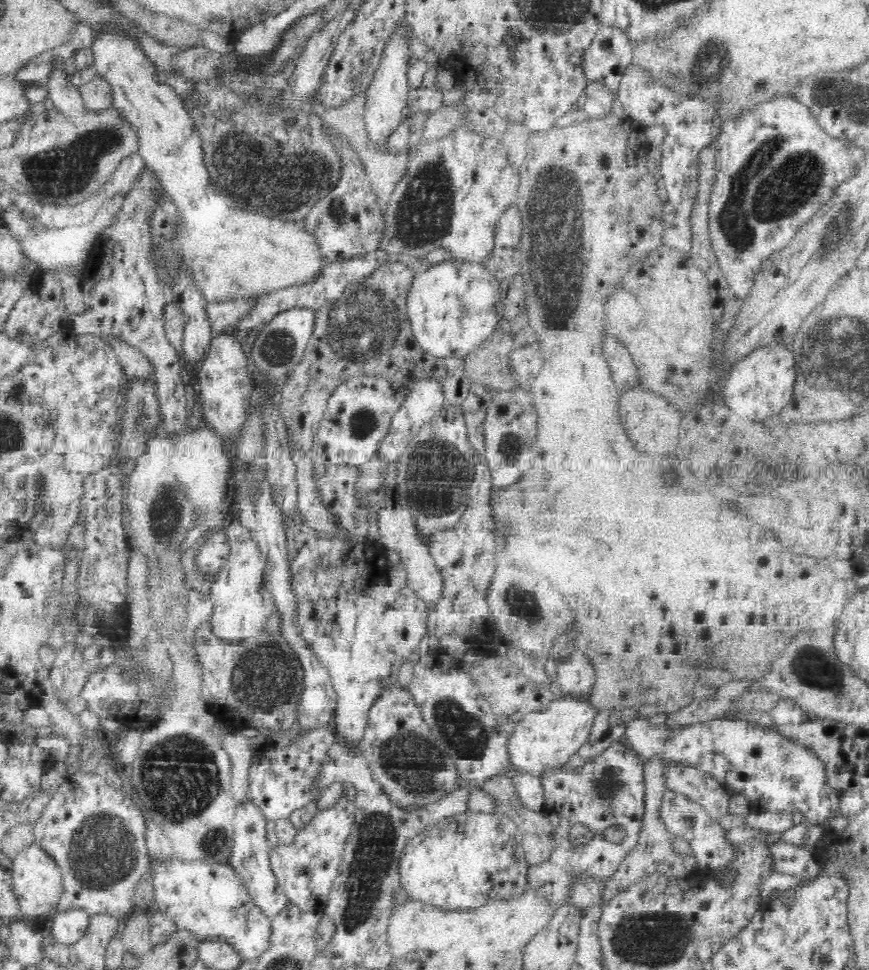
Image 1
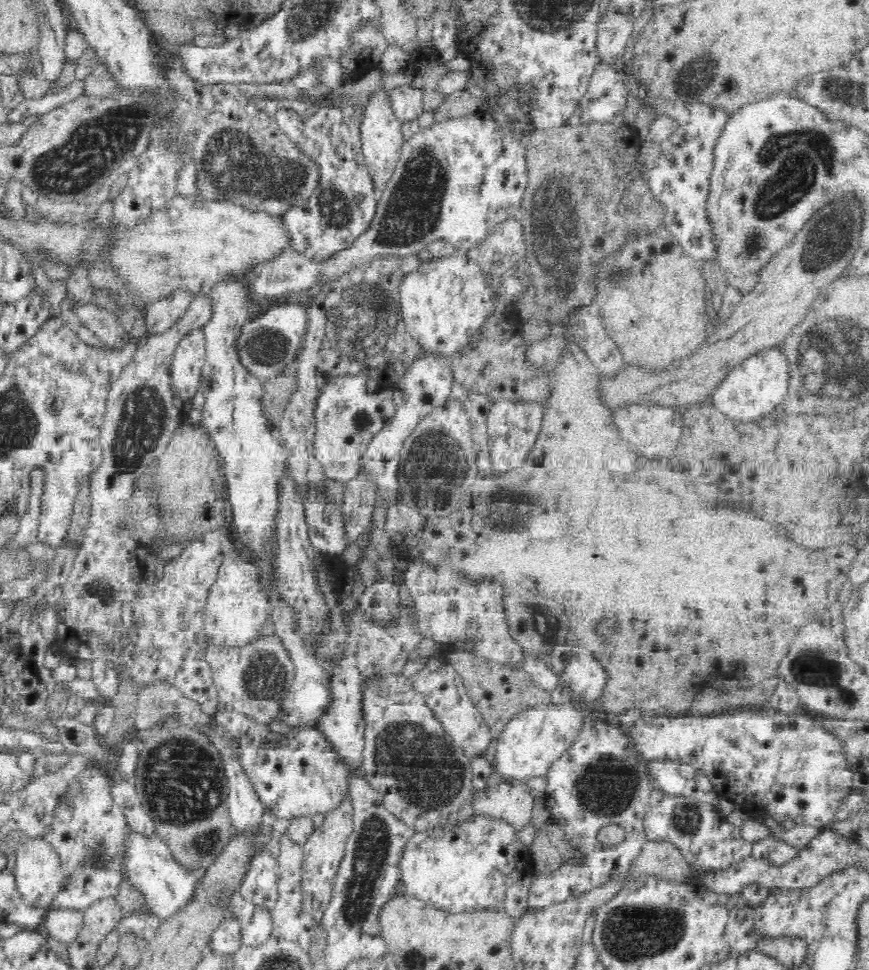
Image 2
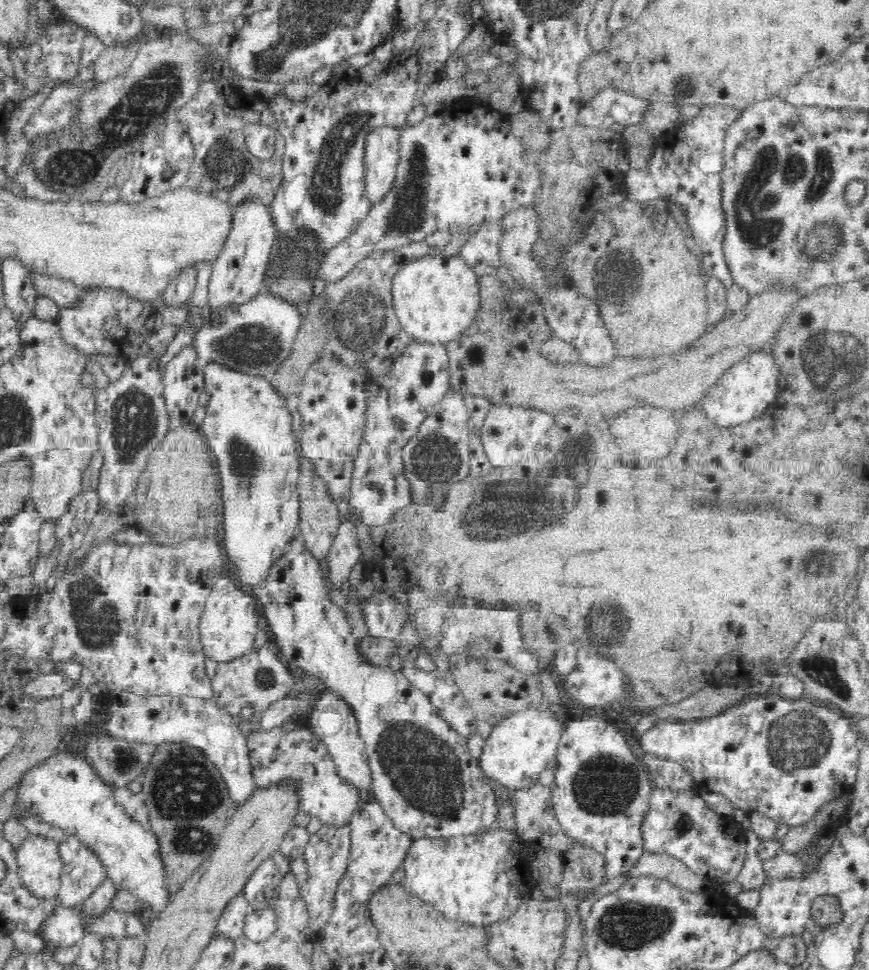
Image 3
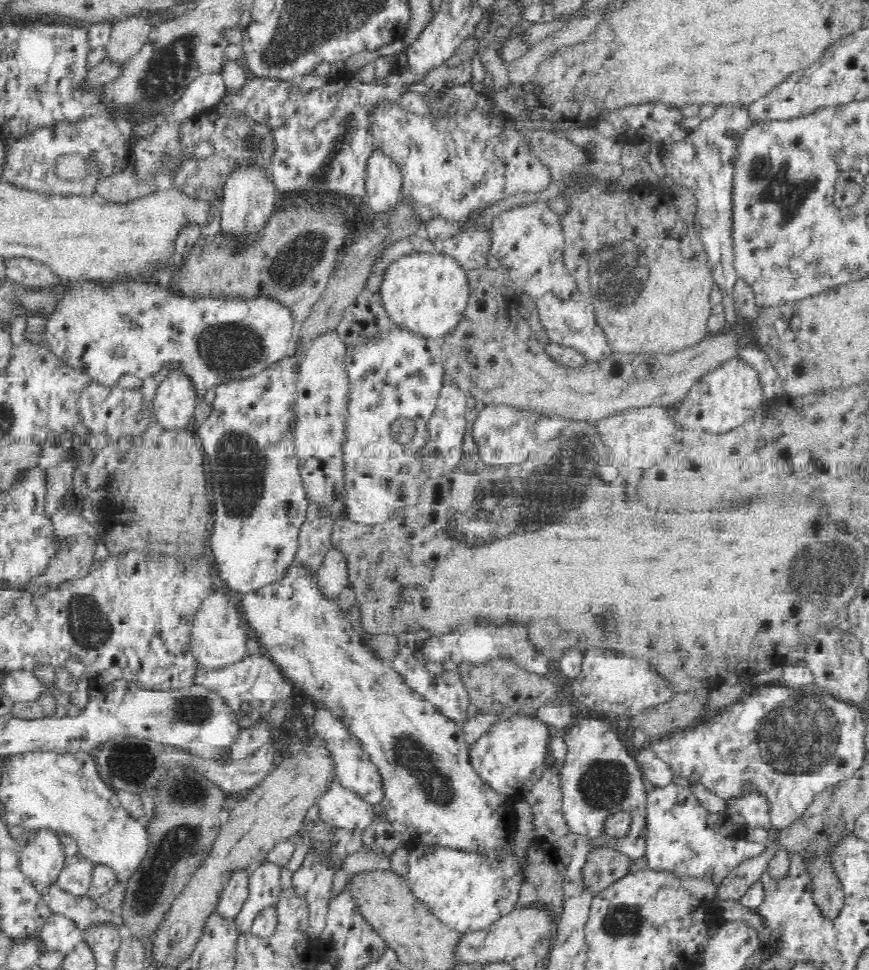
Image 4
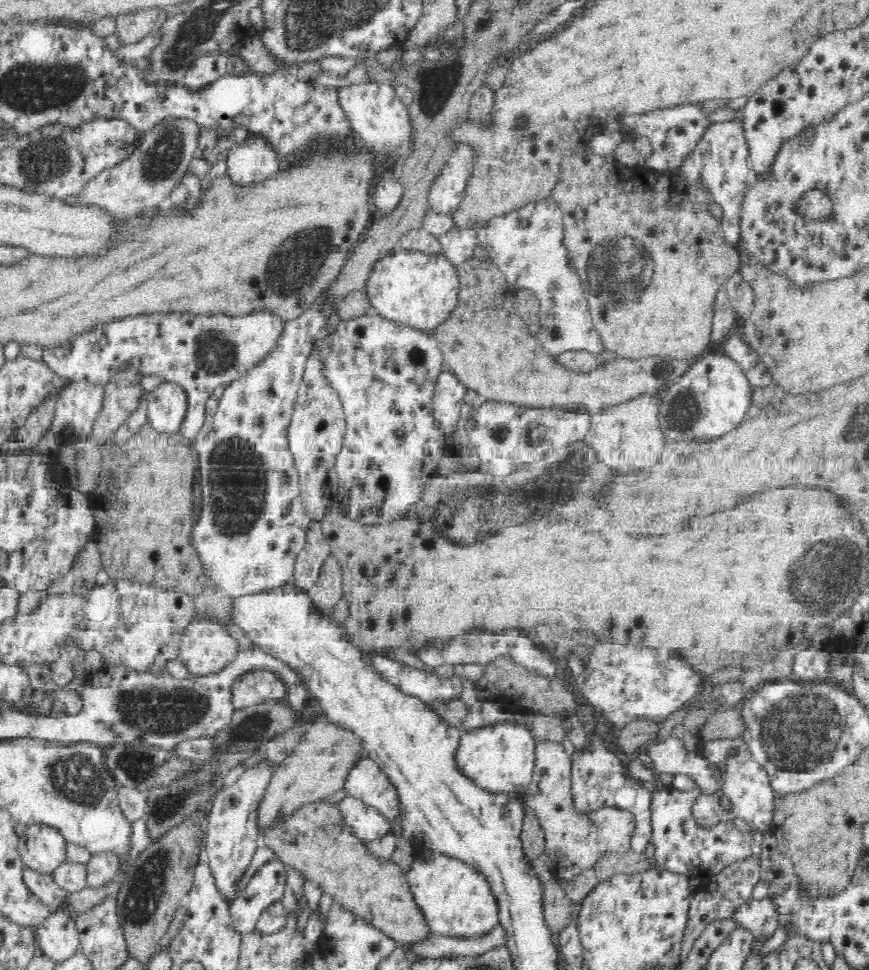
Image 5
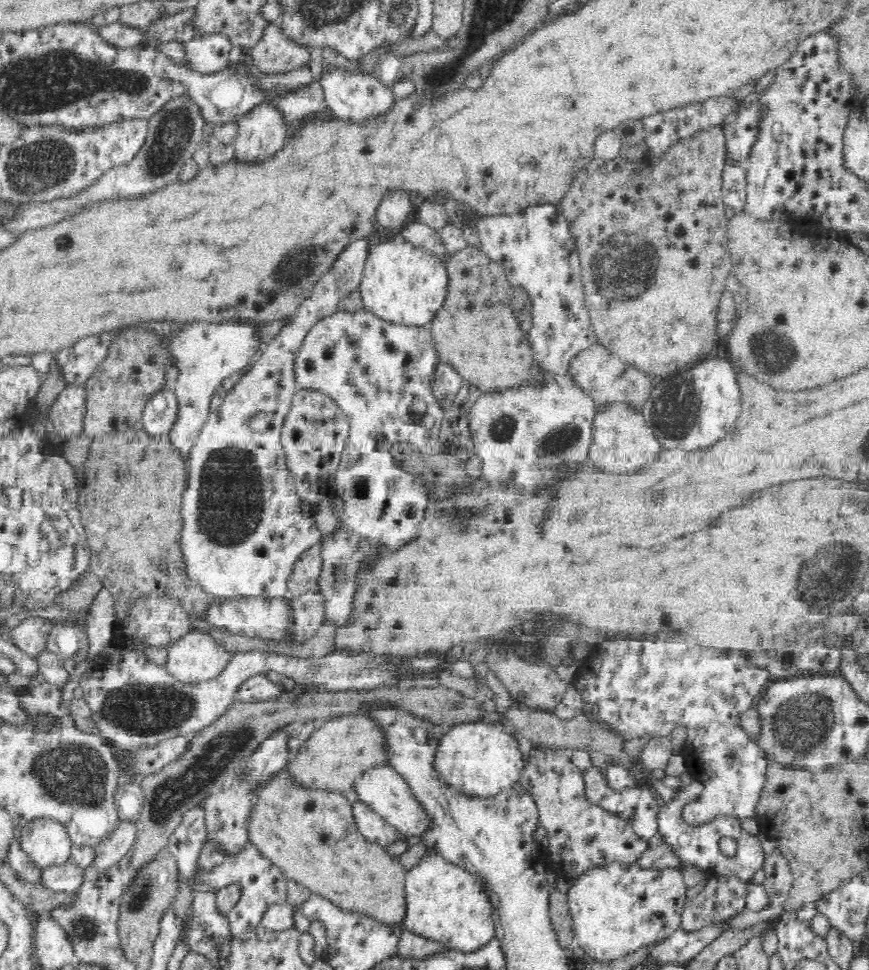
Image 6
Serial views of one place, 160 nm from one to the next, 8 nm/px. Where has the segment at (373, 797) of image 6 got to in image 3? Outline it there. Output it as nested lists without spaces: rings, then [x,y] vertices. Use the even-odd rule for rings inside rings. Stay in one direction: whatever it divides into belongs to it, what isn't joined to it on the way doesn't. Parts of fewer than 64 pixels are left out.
[[[326,690],[305,722],[311,732],[314,732],[314,735],[322,740],[326,749],[330,752],[333,762],[337,766],[337,773],[340,773],[343,779],[350,781],[358,792],[370,791],[371,778],[365,740],[360,737],[359,721],[349,702],[341,694]]]

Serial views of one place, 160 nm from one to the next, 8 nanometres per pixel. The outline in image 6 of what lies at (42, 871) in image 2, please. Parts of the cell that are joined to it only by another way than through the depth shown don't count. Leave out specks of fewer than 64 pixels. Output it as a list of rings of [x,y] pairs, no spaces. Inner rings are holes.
[[[42,818],[21,829],[21,849],[36,867],[50,868],[70,860],[71,842],[62,824],[50,818]]]

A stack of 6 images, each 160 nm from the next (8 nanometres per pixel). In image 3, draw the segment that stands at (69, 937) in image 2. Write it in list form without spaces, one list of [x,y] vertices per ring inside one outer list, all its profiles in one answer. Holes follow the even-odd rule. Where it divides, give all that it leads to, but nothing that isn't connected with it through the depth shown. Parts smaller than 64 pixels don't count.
[[[57,907],[43,921],[40,935],[60,948],[65,948],[80,942],[86,931],[80,911],[70,907]]]

